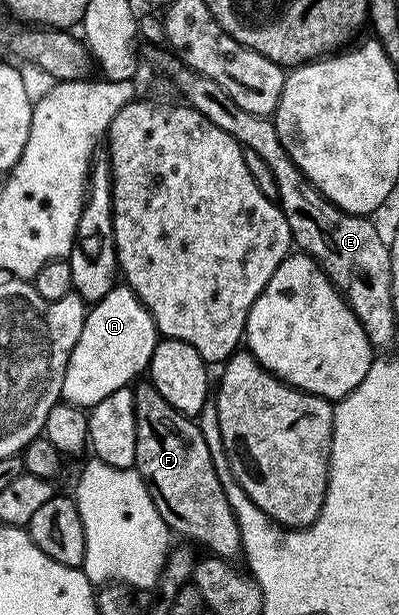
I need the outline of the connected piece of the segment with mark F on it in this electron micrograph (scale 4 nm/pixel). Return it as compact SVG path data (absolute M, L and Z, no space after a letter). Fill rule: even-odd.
M148 380L133 387L136 410L136 458L134 465L144 478L159 519L170 529L200 544L211 555L230 560L241 551L239 524L228 506L221 475L214 464L210 446L198 428L197 421L169 406Z

